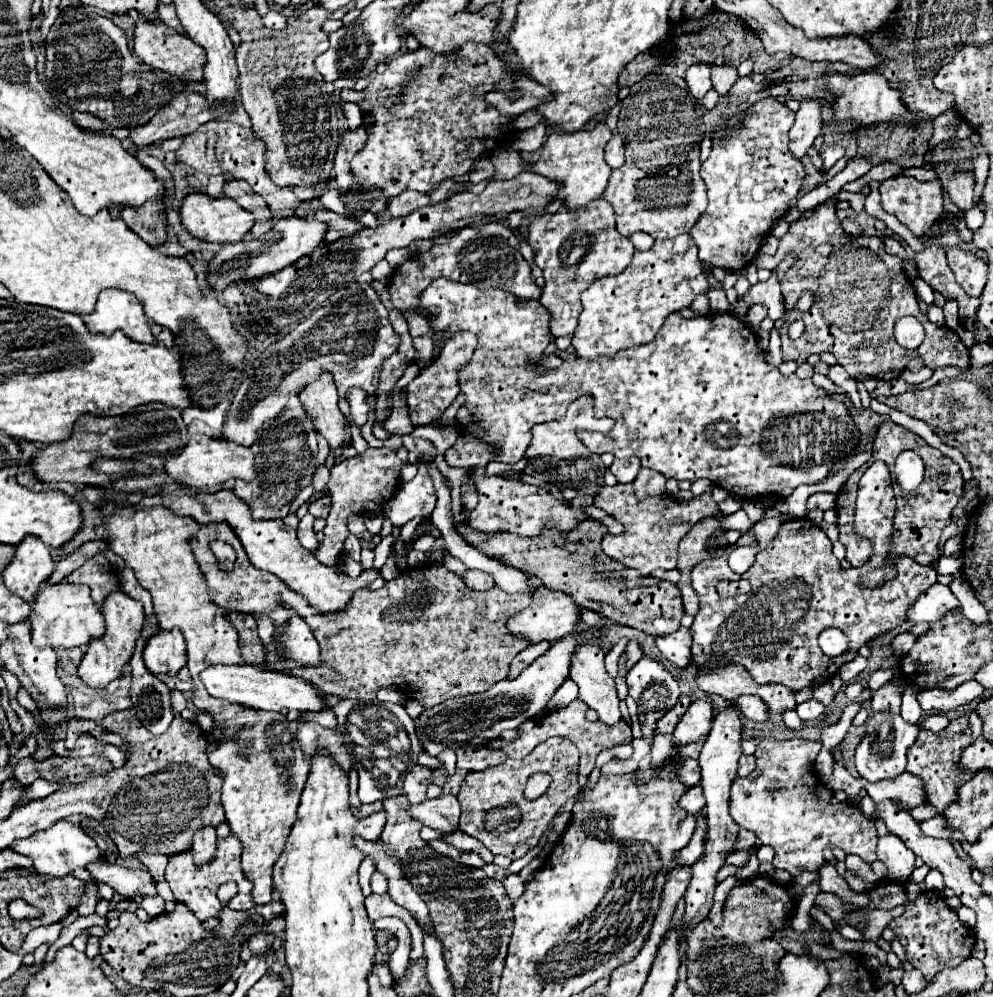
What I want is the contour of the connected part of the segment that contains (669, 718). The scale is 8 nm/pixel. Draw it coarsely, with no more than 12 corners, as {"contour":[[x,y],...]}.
{"contour":[[691,698],[677,704],[657,722],[661,734],[671,734],[687,712]]}

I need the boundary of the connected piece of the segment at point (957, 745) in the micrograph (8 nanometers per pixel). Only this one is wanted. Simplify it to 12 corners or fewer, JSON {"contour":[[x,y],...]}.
{"contour":[[969,718],[941,732],[921,730],[907,750],[907,772],[919,776],[939,814],[975,776],[961,770],[973,742]]}

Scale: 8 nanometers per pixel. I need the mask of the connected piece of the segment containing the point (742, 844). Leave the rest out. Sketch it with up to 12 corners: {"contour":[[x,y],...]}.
{"contour":[[745,828],[739,830],[735,850],[749,850],[757,836]]}

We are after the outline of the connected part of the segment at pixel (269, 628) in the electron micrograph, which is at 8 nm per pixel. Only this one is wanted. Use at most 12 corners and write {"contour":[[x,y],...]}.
{"contour":[[267,618],[257,620],[264,652],[273,640],[273,624]]}

